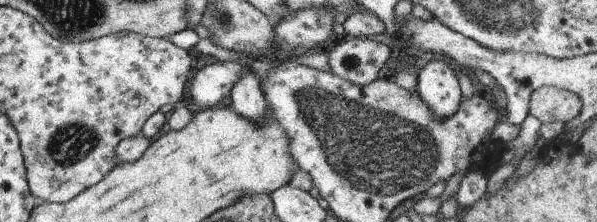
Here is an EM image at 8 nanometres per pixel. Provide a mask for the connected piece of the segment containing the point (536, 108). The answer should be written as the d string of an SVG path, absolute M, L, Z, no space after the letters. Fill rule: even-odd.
M543 86L532 92L529 113L540 122L563 122L565 125L581 111L581 98L575 93L558 87Z

